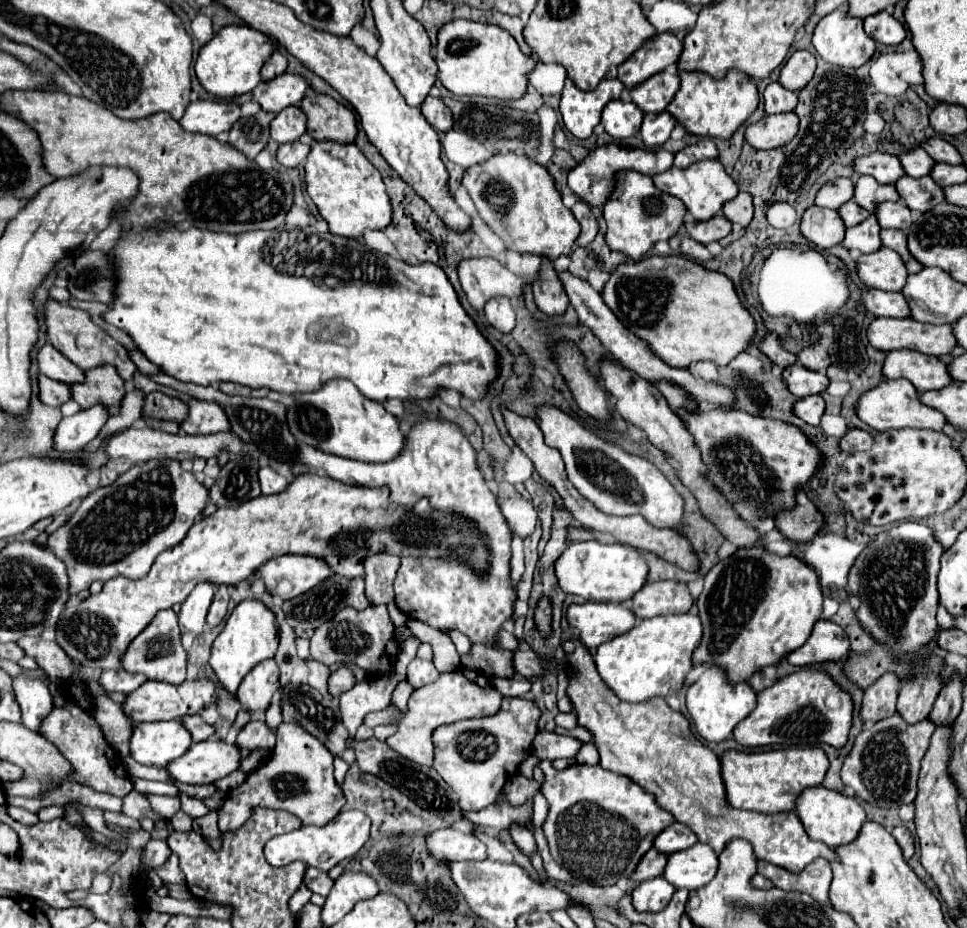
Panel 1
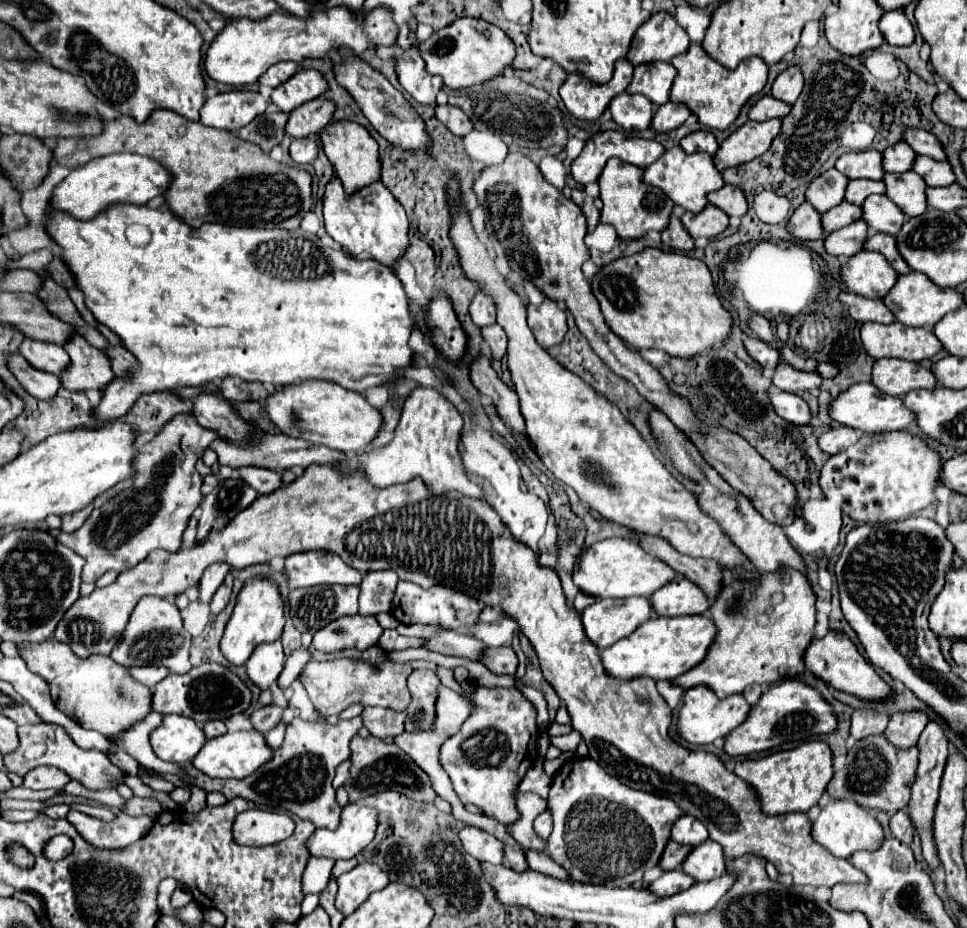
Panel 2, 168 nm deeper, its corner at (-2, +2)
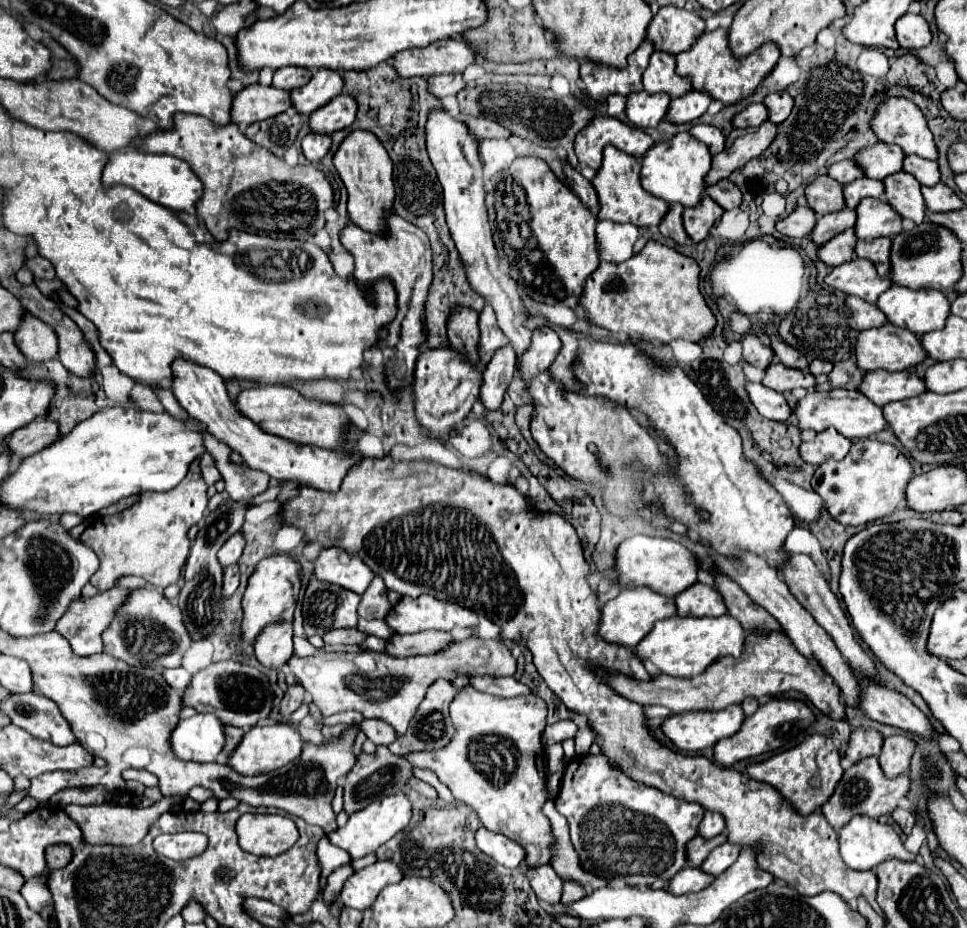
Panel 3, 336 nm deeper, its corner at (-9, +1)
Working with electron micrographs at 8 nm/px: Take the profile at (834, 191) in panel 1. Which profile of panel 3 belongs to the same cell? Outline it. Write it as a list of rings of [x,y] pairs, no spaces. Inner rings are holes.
[[[819,175],[813,183],[809,183],[805,187],[805,199],[817,215],[835,213],[845,207],[843,187],[829,175]]]

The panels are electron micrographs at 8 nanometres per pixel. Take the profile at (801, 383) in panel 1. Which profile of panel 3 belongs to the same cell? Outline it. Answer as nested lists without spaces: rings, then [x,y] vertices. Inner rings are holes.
[[[779,361],[771,363],[767,369],[765,369],[765,377],[761,381],[765,387],[773,389],[773,391],[779,391],[779,393],[785,393],[785,391],[791,391],[795,387],[803,387],[803,389],[813,389],[817,383],[815,383],[815,377],[809,373],[809,371],[801,371],[801,369],[789,369],[785,365],[781,365]]]

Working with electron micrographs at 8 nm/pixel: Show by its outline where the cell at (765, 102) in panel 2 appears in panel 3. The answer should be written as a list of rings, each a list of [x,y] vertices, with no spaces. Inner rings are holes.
[[[751,103],[747,109],[737,113],[731,123],[735,129],[747,129],[747,127],[759,127],[763,121],[767,121],[767,109],[763,103]]]

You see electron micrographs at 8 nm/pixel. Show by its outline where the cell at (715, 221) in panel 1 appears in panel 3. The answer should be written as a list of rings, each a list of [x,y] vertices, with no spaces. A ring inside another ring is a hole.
[[[703,195],[703,201],[699,201],[699,207],[687,207],[683,211],[683,227],[693,243],[703,241],[709,235],[709,229],[719,221],[723,215],[723,209],[709,197]]]

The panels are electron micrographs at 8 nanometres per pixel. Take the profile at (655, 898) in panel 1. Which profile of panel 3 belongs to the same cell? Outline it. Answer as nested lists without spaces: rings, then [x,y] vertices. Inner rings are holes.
[[[685,867],[681,869],[669,883],[669,889],[675,895],[685,895],[685,893],[695,893],[695,891],[703,891],[707,889],[707,885],[711,885],[715,877],[703,873],[697,867]]]

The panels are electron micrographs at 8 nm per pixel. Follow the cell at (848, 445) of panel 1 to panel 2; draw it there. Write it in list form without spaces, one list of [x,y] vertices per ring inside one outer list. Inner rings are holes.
[[[840,426],[840,428],[832,428],[832,430],[824,432],[824,434],[820,436],[818,444],[820,444],[820,448],[822,448],[824,452],[828,452],[828,454],[838,454],[838,452],[844,450],[844,446],[850,446],[850,444],[858,442],[858,438],[860,438],[860,434],[858,434],[854,428],[844,428],[844,426]]]

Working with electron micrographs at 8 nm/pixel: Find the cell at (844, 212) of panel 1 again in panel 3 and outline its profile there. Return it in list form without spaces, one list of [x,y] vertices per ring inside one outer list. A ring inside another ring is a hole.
[[[843,207],[841,211],[837,213],[829,213],[829,215],[823,215],[817,219],[815,223],[815,231],[809,233],[809,239],[819,247],[823,243],[827,243],[831,237],[843,233],[845,229],[853,227],[855,225],[855,211]]]

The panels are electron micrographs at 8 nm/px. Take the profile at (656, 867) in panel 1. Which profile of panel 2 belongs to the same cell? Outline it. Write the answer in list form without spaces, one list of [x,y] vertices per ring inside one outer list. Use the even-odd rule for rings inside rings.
[[[668,842],[664,852],[662,852],[662,858],[660,858],[660,870],[674,870],[676,866],[682,864],[682,860],[686,858],[686,854],[690,852],[692,848],[690,846],[682,846],[682,844],[676,844],[676,842]]]

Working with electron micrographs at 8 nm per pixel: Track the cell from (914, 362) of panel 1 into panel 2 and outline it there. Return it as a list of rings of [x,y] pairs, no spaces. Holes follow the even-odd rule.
[[[880,358],[874,362],[872,382],[880,392],[888,396],[904,396],[910,390],[932,388],[936,386],[936,378],[930,368],[924,368],[918,362],[896,360],[896,358]]]

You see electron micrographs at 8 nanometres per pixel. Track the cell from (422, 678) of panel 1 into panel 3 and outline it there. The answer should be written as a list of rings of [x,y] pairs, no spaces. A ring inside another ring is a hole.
[[[439,679],[429,687],[407,733],[399,739],[401,753],[433,751],[451,741],[455,729],[449,719],[449,703],[455,699],[455,693],[459,691],[445,679]]]

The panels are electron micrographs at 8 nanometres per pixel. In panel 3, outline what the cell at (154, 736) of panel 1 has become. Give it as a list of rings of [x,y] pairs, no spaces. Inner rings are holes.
[[[197,713],[181,719],[171,733],[171,747],[179,759],[213,763],[225,745],[223,727],[213,713]]]

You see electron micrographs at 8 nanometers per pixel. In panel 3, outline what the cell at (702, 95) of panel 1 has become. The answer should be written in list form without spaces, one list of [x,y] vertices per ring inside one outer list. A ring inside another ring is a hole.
[[[719,27],[719,29],[705,31],[703,35],[699,35],[699,39],[695,39],[695,45],[691,45],[691,49],[677,55],[677,73],[681,77],[691,75],[693,89],[707,91],[715,99],[721,99],[725,105],[735,105],[737,101],[751,95],[757,89],[757,85],[773,71],[781,53],[779,53],[779,47],[775,47],[773,43],[765,43],[753,55],[735,59],[735,55],[729,49],[727,33],[729,29]]]

